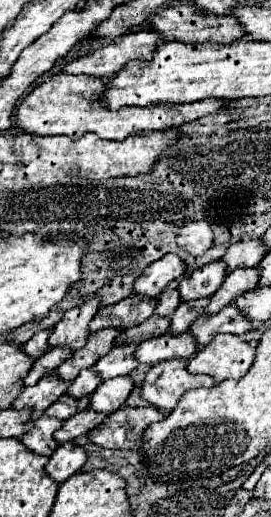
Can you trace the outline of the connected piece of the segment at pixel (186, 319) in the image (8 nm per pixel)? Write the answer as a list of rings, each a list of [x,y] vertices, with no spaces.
[[[201,298],[201,300],[191,300],[191,302],[181,302],[181,306],[173,312],[171,316],[171,334],[183,334],[189,330],[189,326],[201,316],[205,314],[205,308],[209,304],[209,298]]]

